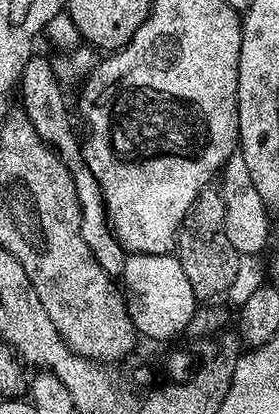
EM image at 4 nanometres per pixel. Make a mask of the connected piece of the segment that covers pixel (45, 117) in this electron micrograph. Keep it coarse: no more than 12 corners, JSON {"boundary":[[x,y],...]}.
{"boundary":[[53,60],[27,62],[20,107],[73,174],[81,233],[111,278],[127,255],[81,154]]}

